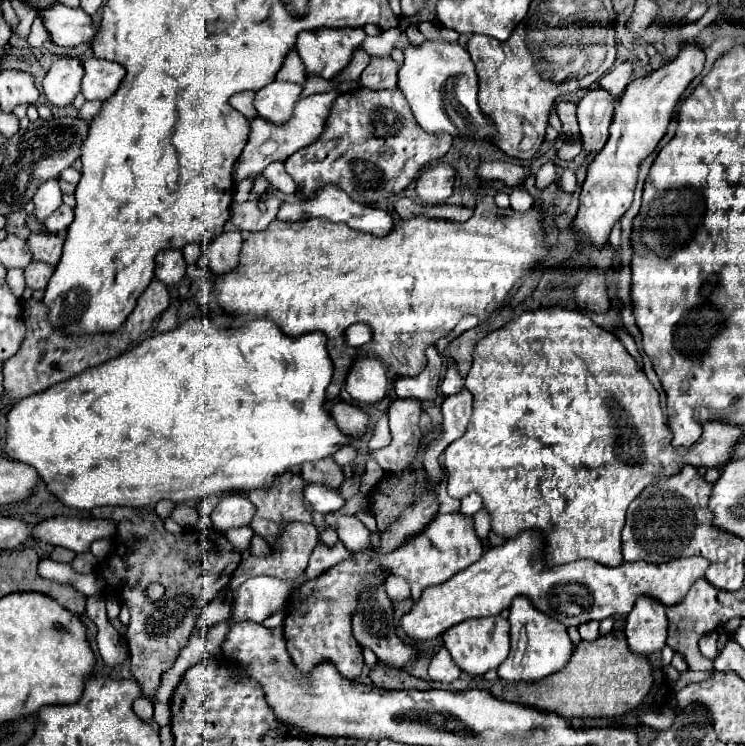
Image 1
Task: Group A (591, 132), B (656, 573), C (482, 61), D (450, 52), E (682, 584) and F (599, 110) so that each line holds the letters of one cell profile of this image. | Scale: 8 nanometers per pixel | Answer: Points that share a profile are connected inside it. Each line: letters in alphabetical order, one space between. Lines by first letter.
A F
B E
C
D

